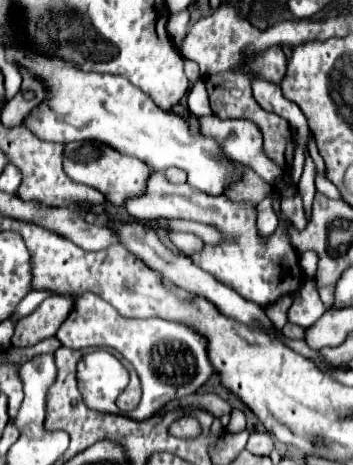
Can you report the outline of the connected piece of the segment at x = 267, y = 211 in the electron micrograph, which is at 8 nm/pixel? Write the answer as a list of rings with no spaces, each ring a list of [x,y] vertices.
[[[264,199],[262,203],[256,205],[256,213],[258,213],[258,219],[256,219],[256,227],[258,227],[258,233],[262,237],[270,237],[276,233],[278,229],[278,217],[272,209],[272,199]]]

